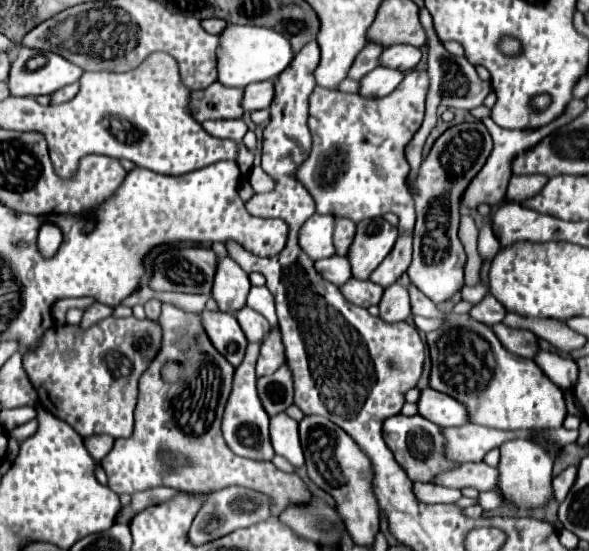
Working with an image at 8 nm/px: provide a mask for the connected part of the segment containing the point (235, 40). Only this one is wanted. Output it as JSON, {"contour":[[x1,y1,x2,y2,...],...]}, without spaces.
{"contour":[[229,24,221,32,221,42,217,48,217,70,219,70,219,82,223,86,245,88,247,84,253,82,271,80,279,76,289,66,291,60,293,60,293,48,289,40,271,28]]}

